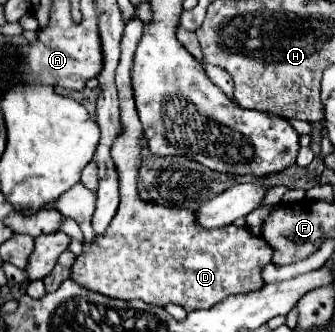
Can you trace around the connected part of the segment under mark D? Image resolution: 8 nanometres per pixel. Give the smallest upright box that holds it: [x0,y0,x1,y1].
[72,17,272,311]

